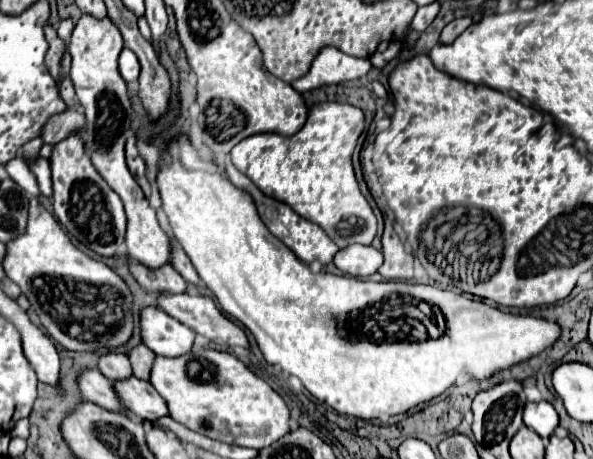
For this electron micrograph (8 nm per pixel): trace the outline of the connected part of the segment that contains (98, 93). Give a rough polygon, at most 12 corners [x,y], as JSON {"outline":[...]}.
{"outline":[[81,16],[69,54],[85,148],[127,212],[127,252],[171,262],[171,238],[125,164],[135,116],[109,16]]}

